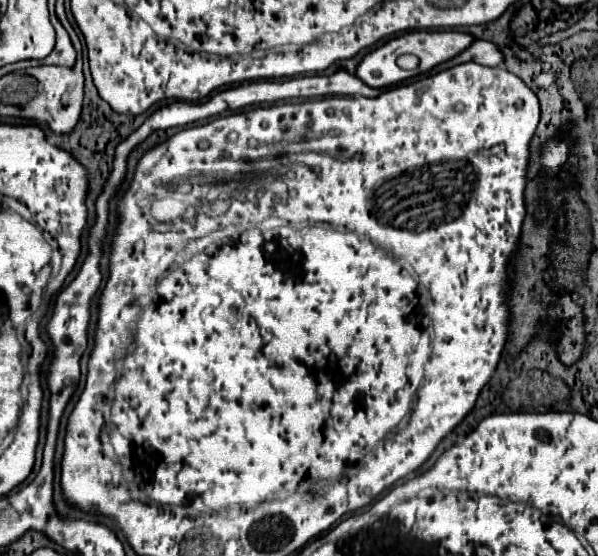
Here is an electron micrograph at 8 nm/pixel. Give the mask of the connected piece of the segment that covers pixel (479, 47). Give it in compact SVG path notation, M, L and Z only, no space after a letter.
M475 40L467 50L463 50L459 56L451 58L449 62L445 64L439 64L437 68L431 70L431 74L435 72L441 72L445 68L451 68L451 66L457 66L457 64L463 64L463 62L477 62L477 64L483 64L483 66L503 66L505 62L505 56L501 52L501 48L493 42L487 42L487 40Z

